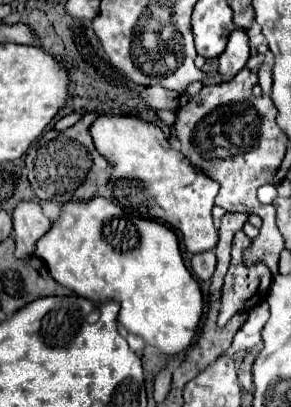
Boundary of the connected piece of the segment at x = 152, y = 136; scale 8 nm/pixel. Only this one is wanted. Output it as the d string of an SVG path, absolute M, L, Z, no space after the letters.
M100 115L90 127L90 135L96 149L114 165L110 187L120 205L178 229L192 255L216 247L218 229L212 221L212 207L218 195L218 183L196 169L182 153L170 151L162 129L134 117Z

